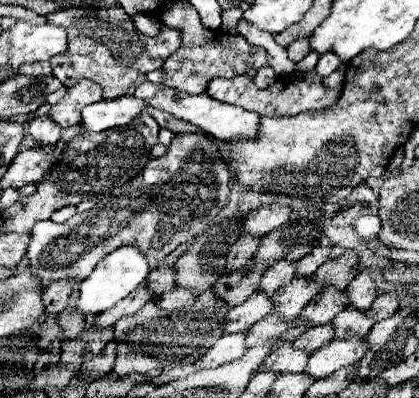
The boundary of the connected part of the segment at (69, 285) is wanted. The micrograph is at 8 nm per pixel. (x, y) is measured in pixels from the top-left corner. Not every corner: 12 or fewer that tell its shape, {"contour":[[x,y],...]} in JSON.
{"contour":[[78,281],[50,283],[44,293],[46,315],[60,313]]}

